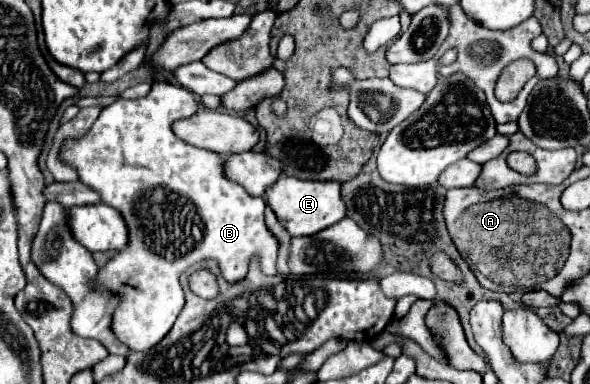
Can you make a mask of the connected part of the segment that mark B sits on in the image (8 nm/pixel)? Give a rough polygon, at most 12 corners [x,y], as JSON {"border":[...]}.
{"border":[[154,82],[62,156],[128,222],[98,282],[112,330],[150,350],[186,262],[278,274],[264,198],[172,132],[196,114]]}

